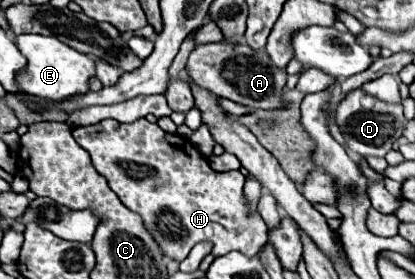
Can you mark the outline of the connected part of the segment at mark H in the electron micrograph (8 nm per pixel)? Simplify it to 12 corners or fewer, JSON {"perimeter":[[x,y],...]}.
{"perimeter":[[139,119],[75,127],[167,257],[253,257],[245,177]]}

